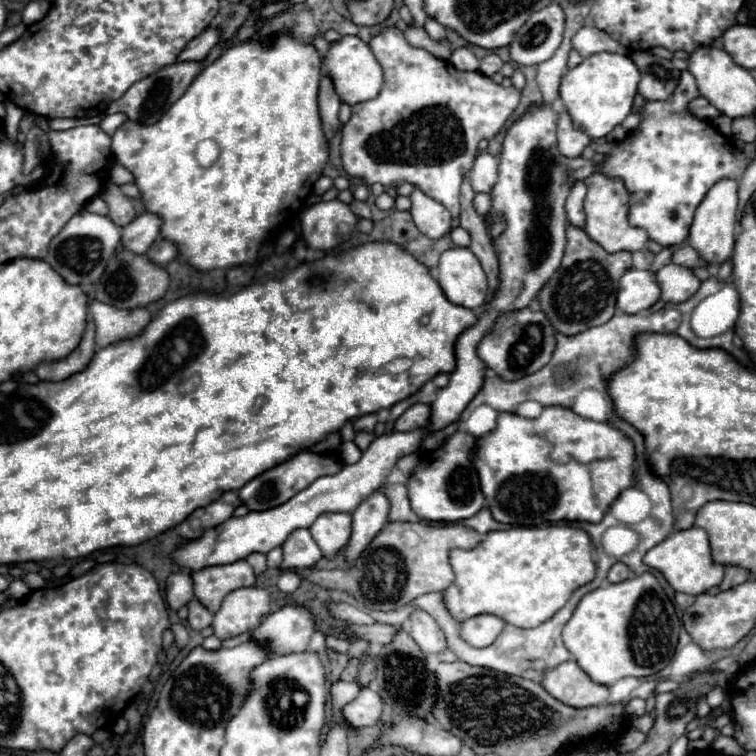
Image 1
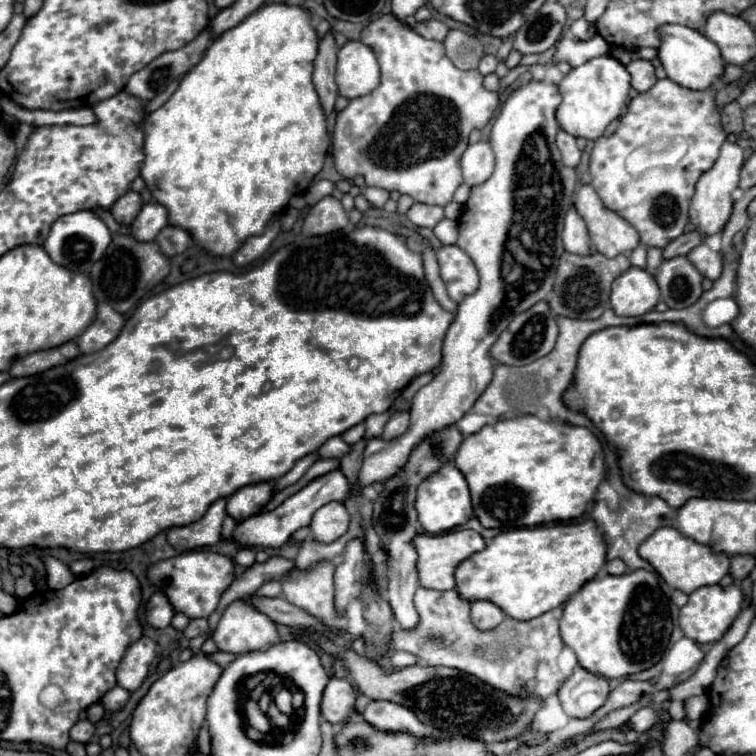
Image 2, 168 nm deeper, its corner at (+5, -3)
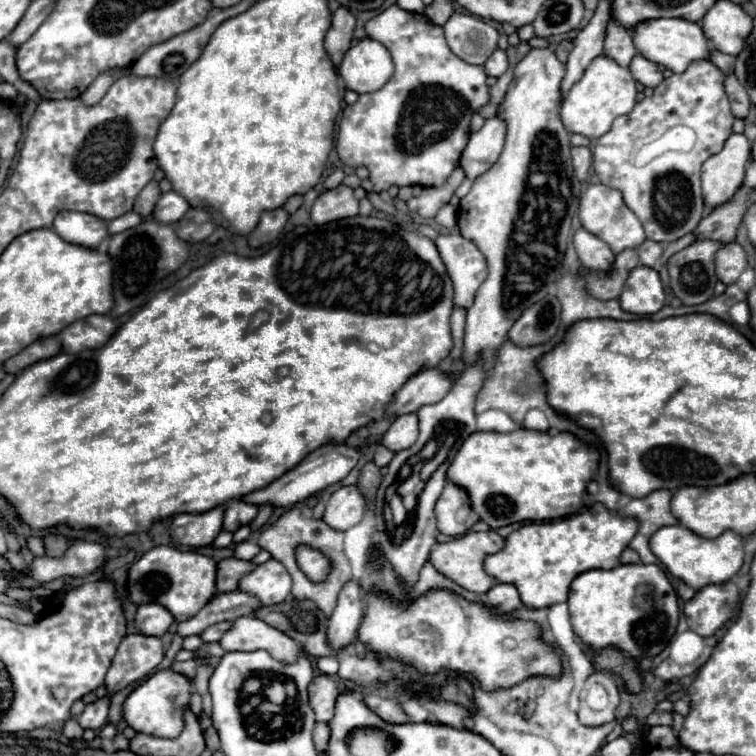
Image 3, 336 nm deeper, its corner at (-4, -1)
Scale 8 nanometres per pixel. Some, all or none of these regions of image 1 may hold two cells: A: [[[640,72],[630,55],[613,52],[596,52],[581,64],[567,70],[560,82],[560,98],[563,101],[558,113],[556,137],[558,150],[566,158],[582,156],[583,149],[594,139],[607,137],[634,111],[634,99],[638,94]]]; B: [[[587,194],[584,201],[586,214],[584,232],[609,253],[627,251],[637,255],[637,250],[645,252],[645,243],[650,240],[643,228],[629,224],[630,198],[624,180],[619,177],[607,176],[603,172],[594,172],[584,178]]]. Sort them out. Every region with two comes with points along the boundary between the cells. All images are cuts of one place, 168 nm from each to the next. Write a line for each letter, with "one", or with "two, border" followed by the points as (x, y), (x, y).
A: two, border (562, 108), (566, 111), (571, 121), (593, 139)
B: one

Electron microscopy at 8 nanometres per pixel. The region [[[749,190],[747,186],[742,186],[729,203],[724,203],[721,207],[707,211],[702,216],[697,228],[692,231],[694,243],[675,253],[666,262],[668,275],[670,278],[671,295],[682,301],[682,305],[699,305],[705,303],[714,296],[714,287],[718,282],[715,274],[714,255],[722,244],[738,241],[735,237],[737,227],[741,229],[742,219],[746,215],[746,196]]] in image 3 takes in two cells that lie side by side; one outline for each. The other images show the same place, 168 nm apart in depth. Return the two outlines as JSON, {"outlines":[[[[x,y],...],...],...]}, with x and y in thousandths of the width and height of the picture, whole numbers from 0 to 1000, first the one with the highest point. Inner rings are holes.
{"outlines":[[[[981,246],[968,266],[935,279],[922,296],[922,302],[915,306],[918,320],[950,319],[963,323],[976,319],[972,308],[975,308],[975,300],[980,303],[981,290],[987,284],[985,266],[989,254],[988,246]]],[[[925,319],[914,321],[901,332],[893,335],[881,347],[886,368],[888,390],[902,398],[902,403],[925,403],[944,392],[944,380],[950,373],[946,362],[944,337],[955,325],[950,319]]]]}

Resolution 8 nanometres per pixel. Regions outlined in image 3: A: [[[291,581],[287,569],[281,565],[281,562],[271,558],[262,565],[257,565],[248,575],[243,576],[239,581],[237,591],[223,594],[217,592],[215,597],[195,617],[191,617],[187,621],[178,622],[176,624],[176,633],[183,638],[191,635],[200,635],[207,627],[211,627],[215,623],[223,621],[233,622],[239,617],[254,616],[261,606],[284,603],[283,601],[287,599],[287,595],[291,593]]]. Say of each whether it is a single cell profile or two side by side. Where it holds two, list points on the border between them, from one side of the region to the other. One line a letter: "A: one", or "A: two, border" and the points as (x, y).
A: two, border (237, 590), (243, 590), (252, 594), (262, 605)

